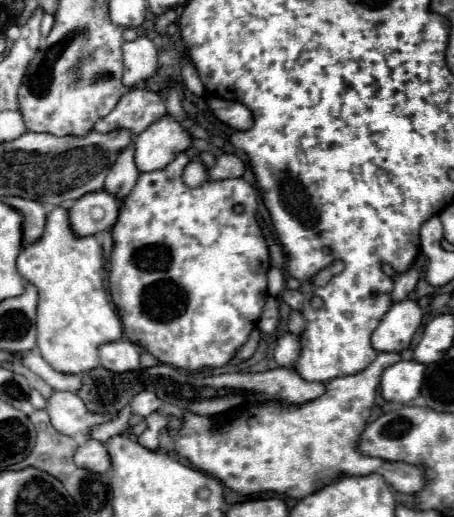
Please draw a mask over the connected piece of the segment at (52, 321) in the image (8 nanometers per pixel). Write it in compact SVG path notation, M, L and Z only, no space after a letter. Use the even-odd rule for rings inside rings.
M56 207L46 221L46 231L40 241L30 243L22 249L18 257L20 275L38 287L38 319L36 319L36 341L40 355L60 373L76 375L86 373L88 369L100 367L98 347L108 341L118 341L122 337L122 321L108 299L104 289L104 271L102 271L102 247L96 237L74 237L68 225L68 213L62 207Z

